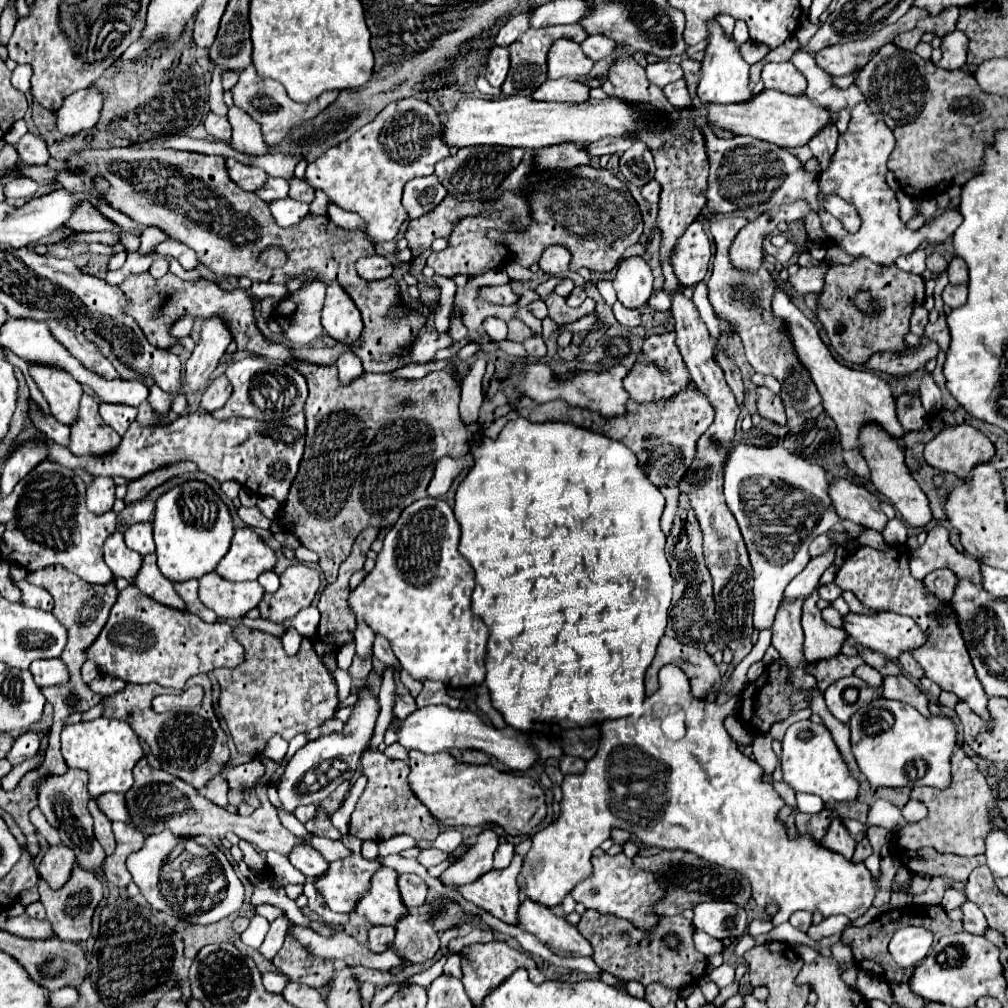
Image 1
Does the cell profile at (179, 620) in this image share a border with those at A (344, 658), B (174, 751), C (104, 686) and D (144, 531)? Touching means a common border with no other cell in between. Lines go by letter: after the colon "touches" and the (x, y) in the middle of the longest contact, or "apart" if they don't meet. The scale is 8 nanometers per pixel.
A: apart
B: touches (195, 675)
C: touches (114, 677)
D: apart

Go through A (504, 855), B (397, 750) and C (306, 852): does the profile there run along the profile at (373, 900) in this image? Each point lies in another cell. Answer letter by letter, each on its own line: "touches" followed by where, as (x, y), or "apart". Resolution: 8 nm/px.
A: apart
B: apart
C: apart

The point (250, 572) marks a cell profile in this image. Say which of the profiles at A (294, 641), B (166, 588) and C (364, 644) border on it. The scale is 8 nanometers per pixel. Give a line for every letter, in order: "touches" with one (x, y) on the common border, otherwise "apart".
A: apart
B: apart
C: apart

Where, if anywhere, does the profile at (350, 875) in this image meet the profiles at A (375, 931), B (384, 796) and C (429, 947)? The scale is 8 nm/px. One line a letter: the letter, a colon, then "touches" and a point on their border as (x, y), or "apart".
A: apart
B: touches (355, 836)
C: apart

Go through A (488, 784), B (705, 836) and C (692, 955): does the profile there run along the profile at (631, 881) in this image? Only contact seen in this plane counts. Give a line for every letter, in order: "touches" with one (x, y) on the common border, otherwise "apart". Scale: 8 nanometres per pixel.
A: apart
B: touches (586, 876)
C: touches (623, 918)

